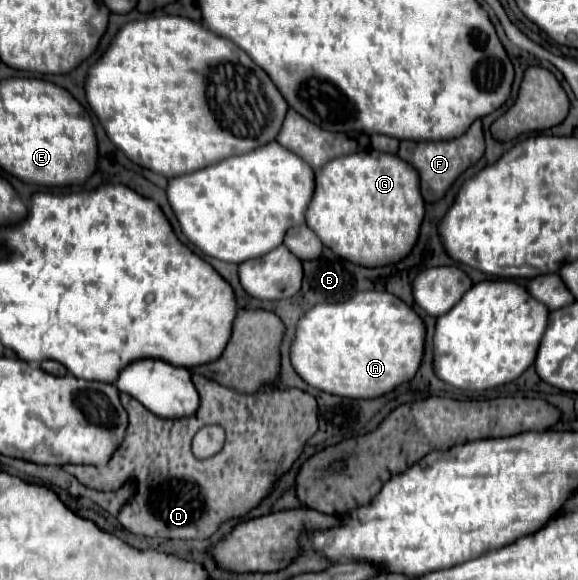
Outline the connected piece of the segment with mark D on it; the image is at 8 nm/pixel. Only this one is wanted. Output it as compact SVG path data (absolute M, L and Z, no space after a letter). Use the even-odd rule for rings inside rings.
M194 374L192 382L200 394L200 406L192 416L184 418L160 418L144 408L138 400L128 394L120 394L122 406L128 412L128 428L122 444L112 454L106 466L62 466L68 474L78 478L80 484L94 488L94 490L118 490L124 482L132 480L136 490L130 500L118 512L118 522L130 530L132 534L142 536L160 536L160 538L210 538L220 522L236 516L244 516L250 508L254 508L272 488L274 478L278 478L284 470L292 466L292 462L300 456L304 442L318 430L318 410L316 400L308 392L298 388L284 388L284 386L270 386L264 384L262 390L256 394L240 394L232 388L220 386L214 380ZM206 424L220 424L226 430L226 444L224 448L206 460L198 460L192 450L190 442L194 434Z

